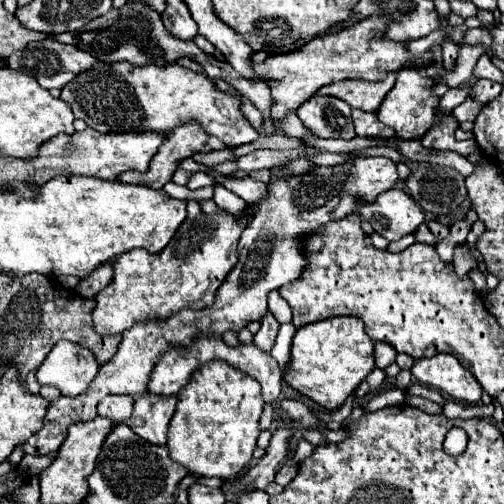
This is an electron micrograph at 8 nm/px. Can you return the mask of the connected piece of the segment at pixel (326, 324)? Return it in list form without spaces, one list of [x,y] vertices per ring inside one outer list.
[[[343,316],[299,328],[291,348],[291,372],[285,376],[295,390],[325,408],[339,408],[351,392],[375,370],[375,344],[365,334],[361,318]]]

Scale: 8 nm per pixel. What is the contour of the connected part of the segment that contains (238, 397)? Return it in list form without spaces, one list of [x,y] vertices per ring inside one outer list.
[[[221,360],[201,366],[177,394],[177,408],[167,432],[169,458],[185,466],[191,474],[221,480],[235,478],[253,458],[261,432],[261,410],[261,386],[253,378]]]

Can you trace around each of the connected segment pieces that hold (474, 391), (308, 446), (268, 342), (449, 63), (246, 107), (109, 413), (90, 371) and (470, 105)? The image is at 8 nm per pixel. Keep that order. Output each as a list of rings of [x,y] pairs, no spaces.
[[[441,352],[433,358],[415,360],[411,374],[427,388],[435,388],[455,400],[475,404],[483,396],[481,384],[457,358]]]
[[[302,439],[298,443],[293,459],[297,463],[303,462],[303,460],[305,460],[306,457],[309,457],[313,453],[314,448],[315,447],[311,443],[309,443],[305,439]]]
[[[267,312],[261,322],[263,322],[263,326],[261,326],[259,332],[253,336],[253,344],[255,344],[259,350],[271,352],[271,348],[273,348],[273,344],[275,344],[277,330],[279,330],[279,322],[275,320],[275,316],[273,316],[271,312]]]
[[[447,36],[445,42],[443,42],[443,68],[447,68],[447,70],[453,68],[455,58],[457,58],[457,52],[459,52],[459,46]]]
[[[243,98],[243,114],[245,114],[245,116],[249,118],[249,122],[261,132],[261,122],[263,122],[263,120],[261,120],[261,112],[259,112],[247,98]]]
[[[107,396],[99,404],[99,416],[109,418],[115,424],[127,422],[133,416],[133,398],[131,396]]]
[[[57,342],[37,368],[35,378],[41,386],[55,386],[63,396],[83,394],[97,374],[97,360],[87,348],[77,348],[73,342]]]
[[[467,98],[463,104],[459,104],[459,106],[453,110],[453,114],[457,116],[457,122],[465,122],[465,120],[473,122],[473,120],[477,118],[477,112],[483,110],[483,106],[485,106],[483,102],[473,100],[473,98]]]

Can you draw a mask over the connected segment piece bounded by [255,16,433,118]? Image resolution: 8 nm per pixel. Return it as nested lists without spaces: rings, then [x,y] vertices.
[[[371,16],[367,20],[355,22],[353,26],[343,28],[337,34],[325,34],[319,38],[309,40],[305,46],[285,54],[273,54],[263,64],[255,64],[259,76],[269,80],[279,80],[279,84],[271,84],[271,94],[275,98],[275,106],[271,110],[273,118],[285,116],[289,110],[297,110],[309,96],[313,96],[321,86],[347,80],[347,78],[361,78],[361,80],[381,80],[387,72],[401,70],[405,66],[417,64],[423,66],[433,60],[433,54],[427,52],[423,56],[409,56],[403,44],[389,44],[377,36],[381,32],[381,18]]]

